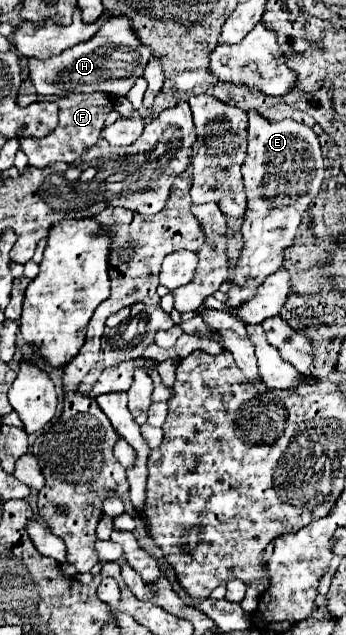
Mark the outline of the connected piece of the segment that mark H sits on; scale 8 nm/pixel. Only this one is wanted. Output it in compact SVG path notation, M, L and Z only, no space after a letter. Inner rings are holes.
M115 16L103 24L103 28L87 42L81 42L47 60L29 58L29 78L35 84L37 94L67 96L71 92L107 92L111 96L125 96L135 80L143 74L151 58L151 48L139 42L135 28L127 16Z

